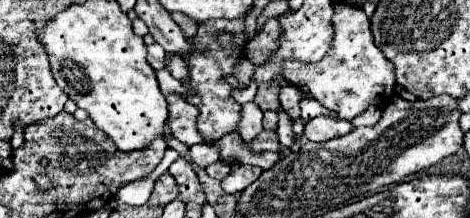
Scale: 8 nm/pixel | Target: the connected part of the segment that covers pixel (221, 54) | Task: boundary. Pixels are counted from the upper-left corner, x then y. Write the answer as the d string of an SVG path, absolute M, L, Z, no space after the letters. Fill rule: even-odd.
M239 17L237 21L209 21L209 25L199 25L199 31L195 37L187 39L193 45L193 51L189 51L189 57L183 57L189 69L187 81L181 81L193 95L181 95L187 103L195 105L199 109L197 117L197 131L207 141L217 141L219 137L235 131L239 119L241 119L241 105L231 95L231 85L225 81L227 75L233 75L235 65L241 61L243 49L247 45L245 37L245 17ZM219 33L233 35L233 43L221 45L215 37Z

